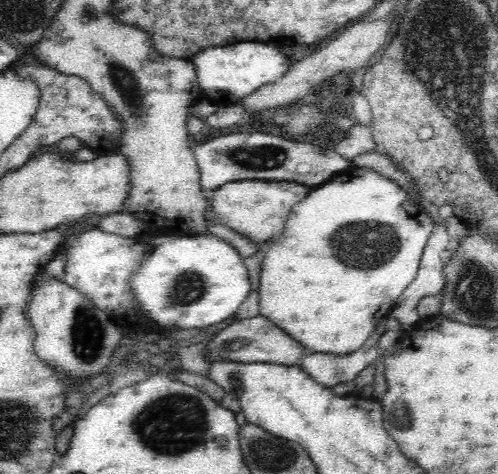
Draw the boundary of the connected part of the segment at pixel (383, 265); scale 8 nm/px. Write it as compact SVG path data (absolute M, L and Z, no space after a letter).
M349 166L343 173L334 175L326 184L312 187L308 196L294 207L294 215L288 217L279 238L265 252L260 272L259 313L293 337L299 345L303 345L308 353L346 355L346 353L357 351L364 345L366 339L369 339L380 319L389 315L390 309L402 292L416 279L423 249L430 239L432 230L432 219L421 210L418 204L410 201L406 192L396 182L376 173L373 169Z

